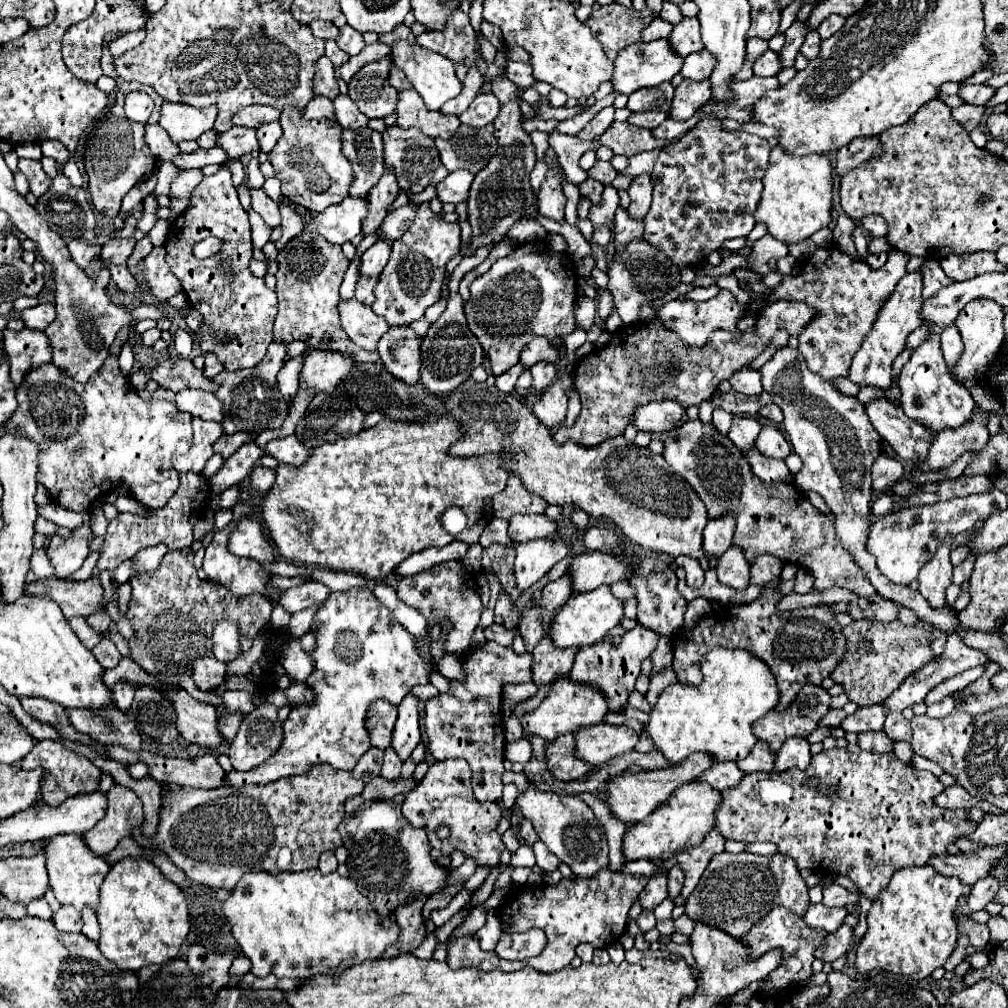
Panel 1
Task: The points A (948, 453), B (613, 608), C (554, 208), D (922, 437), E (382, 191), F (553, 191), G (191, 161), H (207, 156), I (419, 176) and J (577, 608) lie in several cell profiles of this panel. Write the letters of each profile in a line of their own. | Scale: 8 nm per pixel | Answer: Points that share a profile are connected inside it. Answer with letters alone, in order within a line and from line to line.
A
B J
C F
D
E
G H
I

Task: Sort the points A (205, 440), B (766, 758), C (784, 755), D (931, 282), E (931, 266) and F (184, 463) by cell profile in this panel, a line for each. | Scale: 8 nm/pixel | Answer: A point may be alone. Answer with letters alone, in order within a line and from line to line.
A F
B
C
D E

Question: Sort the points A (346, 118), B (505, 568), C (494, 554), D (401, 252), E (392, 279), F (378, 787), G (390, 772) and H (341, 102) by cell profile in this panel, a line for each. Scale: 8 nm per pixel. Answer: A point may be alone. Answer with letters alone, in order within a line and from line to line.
A H
B C
D E
F
G

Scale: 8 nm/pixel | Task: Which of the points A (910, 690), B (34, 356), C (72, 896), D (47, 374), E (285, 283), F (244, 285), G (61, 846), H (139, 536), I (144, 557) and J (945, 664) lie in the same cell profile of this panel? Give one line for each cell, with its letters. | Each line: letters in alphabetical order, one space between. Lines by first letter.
A J
B
C G
D
E
F
H
I

